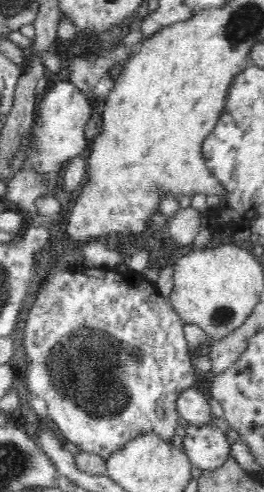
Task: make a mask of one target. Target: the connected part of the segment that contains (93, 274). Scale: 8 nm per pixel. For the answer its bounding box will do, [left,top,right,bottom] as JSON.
[23,267,197,459]

